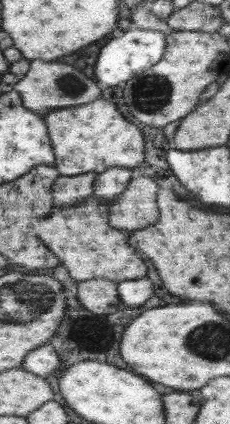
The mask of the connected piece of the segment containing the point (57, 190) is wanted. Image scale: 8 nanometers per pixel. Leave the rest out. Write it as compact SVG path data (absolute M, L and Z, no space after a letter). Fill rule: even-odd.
M88 173L72 177L61 175L57 178L52 189L54 210L78 206L82 201L86 201L86 197L90 197L94 192L97 177L97 173Z

